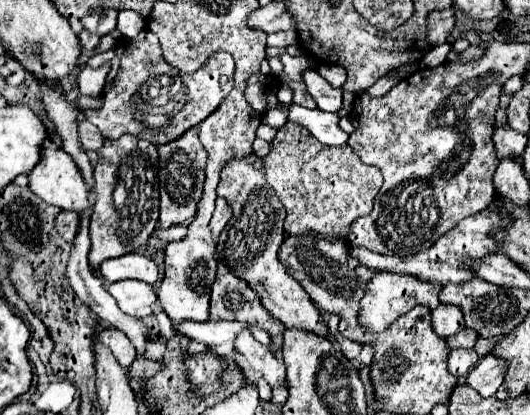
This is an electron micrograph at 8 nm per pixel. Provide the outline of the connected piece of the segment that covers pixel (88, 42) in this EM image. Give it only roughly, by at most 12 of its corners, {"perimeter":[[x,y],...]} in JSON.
{"perimeter":[[79,33],[79,43],[83,47],[83,57],[99,45],[99,37],[87,33]]}

